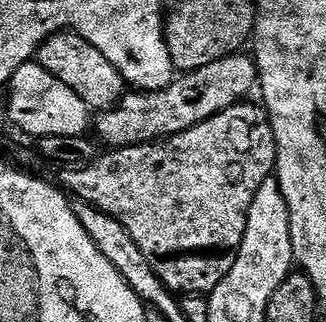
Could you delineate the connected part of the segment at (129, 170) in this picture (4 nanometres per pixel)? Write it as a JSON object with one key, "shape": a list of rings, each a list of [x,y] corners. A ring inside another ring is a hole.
{"shape":[[[249,102],[236,103],[215,117],[158,142],[118,147],[98,154],[91,165],[62,170],[60,186],[74,200],[89,203],[115,217],[115,221],[127,229],[131,241],[139,245],[143,257],[147,257],[151,269],[155,269],[167,290],[181,297],[208,296],[219,281],[231,273],[237,250],[243,245],[243,233],[247,233],[251,201],[255,201],[259,185],[271,178],[277,165],[275,133],[271,129],[269,114],[264,106]]]}

